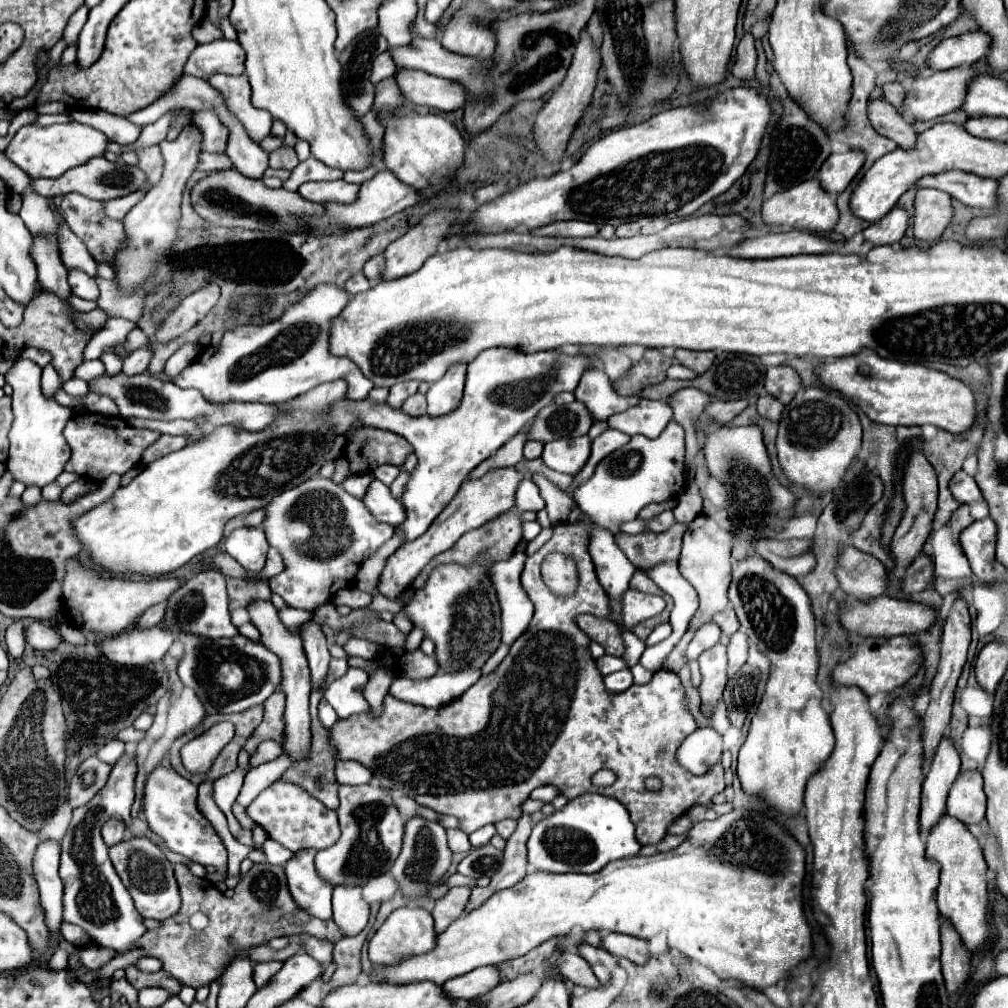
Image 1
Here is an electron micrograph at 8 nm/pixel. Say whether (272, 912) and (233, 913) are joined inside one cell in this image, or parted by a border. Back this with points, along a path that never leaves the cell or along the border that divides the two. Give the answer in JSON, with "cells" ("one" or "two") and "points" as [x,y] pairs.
{"cells":"one","points":[[250,902]]}

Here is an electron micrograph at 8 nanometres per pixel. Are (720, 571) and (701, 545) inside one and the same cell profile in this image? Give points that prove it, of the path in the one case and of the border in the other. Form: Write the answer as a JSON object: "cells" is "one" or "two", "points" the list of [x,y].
{"cells":"one","points":[[714,558]]}

